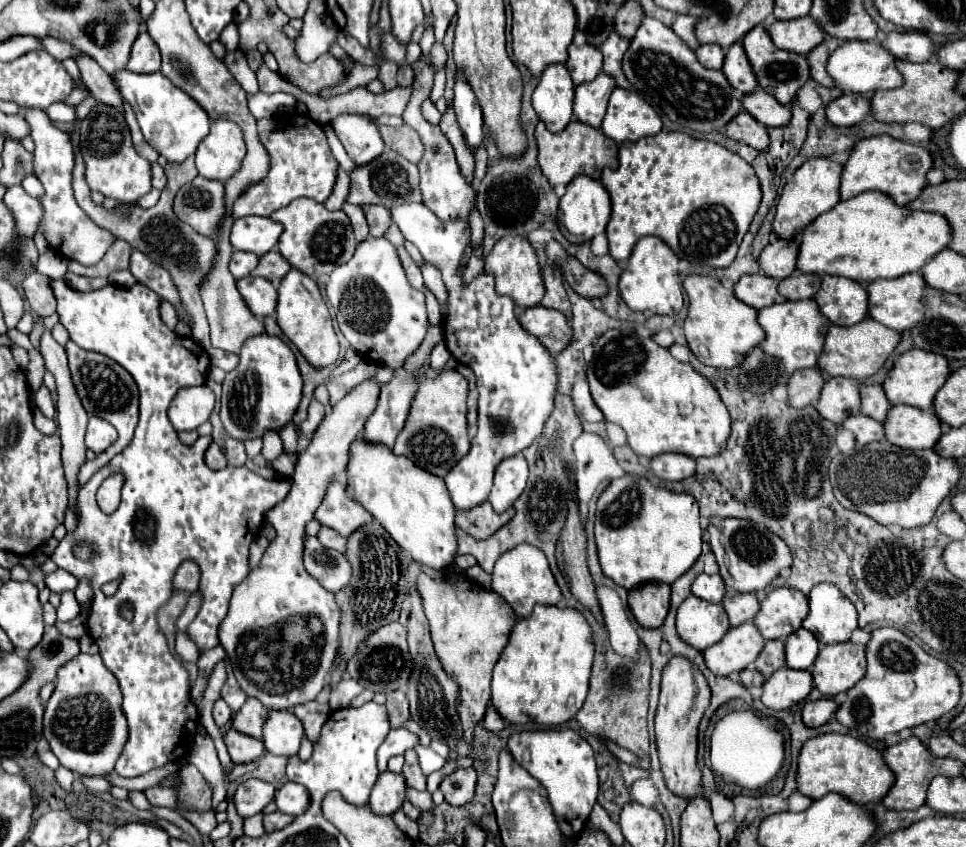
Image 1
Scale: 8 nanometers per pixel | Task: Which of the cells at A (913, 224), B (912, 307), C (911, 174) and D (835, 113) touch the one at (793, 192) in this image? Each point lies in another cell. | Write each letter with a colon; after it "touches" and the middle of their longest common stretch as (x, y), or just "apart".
A: touches (816, 218)
B: apart
C: touches (839, 182)
D: apart

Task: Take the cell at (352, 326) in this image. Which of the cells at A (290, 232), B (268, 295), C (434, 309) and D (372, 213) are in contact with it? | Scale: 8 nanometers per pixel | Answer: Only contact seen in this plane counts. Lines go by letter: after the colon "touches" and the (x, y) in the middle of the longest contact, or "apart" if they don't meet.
A: touches (346, 262)
B: apart
C: touches (426, 308)
D: touches (377, 237)

